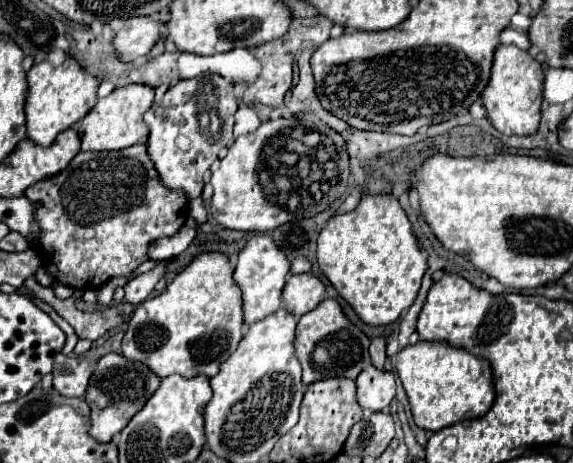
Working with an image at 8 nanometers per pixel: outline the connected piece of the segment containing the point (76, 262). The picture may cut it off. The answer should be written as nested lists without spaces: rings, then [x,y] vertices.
[[[134,144],[114,152],[80,152],[66,170],[32,184],[26,196],[38,204],[36,220],[42,226],[40,254],[44,256],[44,268],[74,290],[94,290],[114,276],[130,276],[148,260],[148,246],[158,238],[174,236],[186,224],[190,210],[184,190],[164,186],[146,152],[146,144]]]

